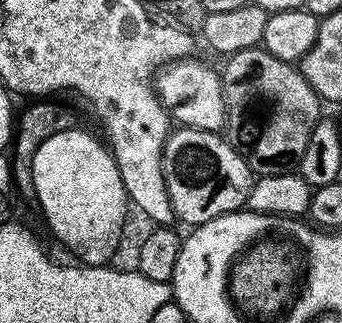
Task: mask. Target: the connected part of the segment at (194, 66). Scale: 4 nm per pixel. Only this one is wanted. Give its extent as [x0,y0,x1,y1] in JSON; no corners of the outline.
[154,58,227,133]

